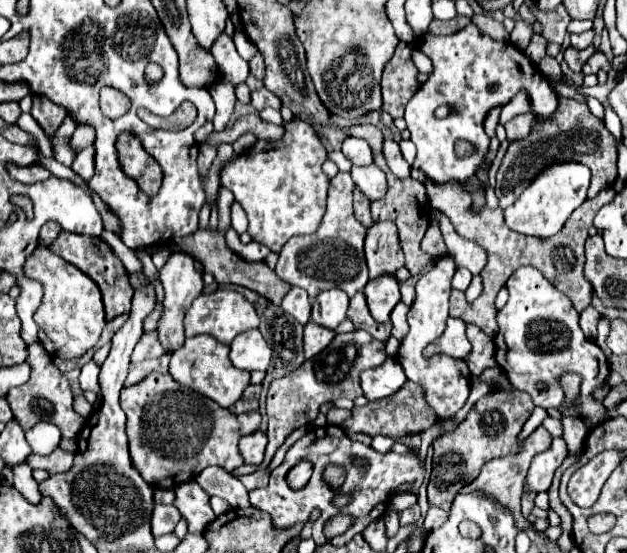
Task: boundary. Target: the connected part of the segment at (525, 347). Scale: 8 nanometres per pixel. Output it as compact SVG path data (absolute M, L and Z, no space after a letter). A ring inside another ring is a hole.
M519 267L511 281L507 281L509 303L497 313L499 335L503 337L507 349L497 363L509 377L511 385L517 391L525 391L531 395L537 407L561 407L563 389L559 385L559 377L563 373L579 373L581 375L581 409L587 411L593 407L593 421L603 421L603 405L597 403L591 393L593 389L607 381L609 365L607 357L595 341L587 339L579 327L579 313L573 303L555 289L535 267ZM537 383L547 383L547 391L539 391Z

